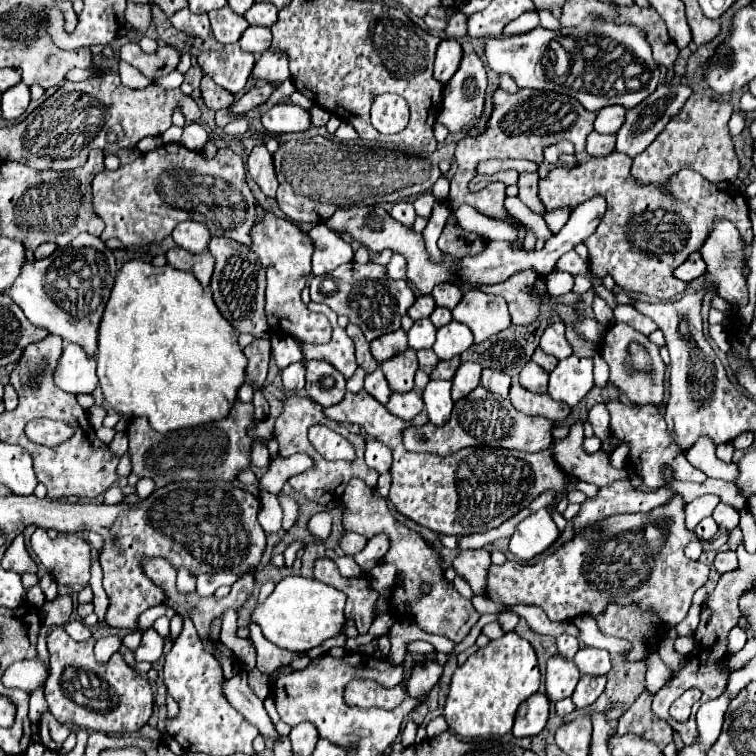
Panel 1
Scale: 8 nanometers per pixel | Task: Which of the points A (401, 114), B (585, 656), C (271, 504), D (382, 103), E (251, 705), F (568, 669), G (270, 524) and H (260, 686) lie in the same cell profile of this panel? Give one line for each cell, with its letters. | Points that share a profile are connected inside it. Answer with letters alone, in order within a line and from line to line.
A D
B
C G
E
F
H

